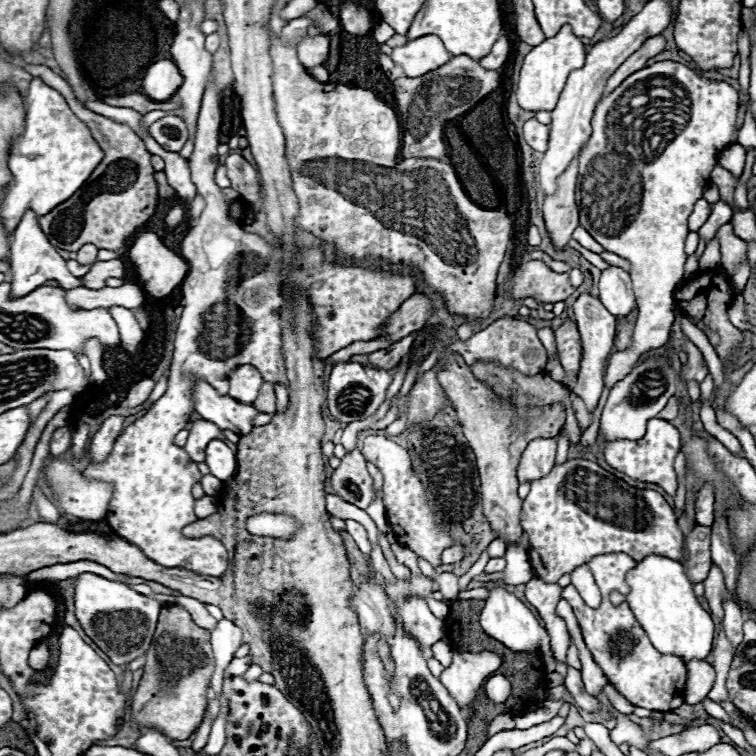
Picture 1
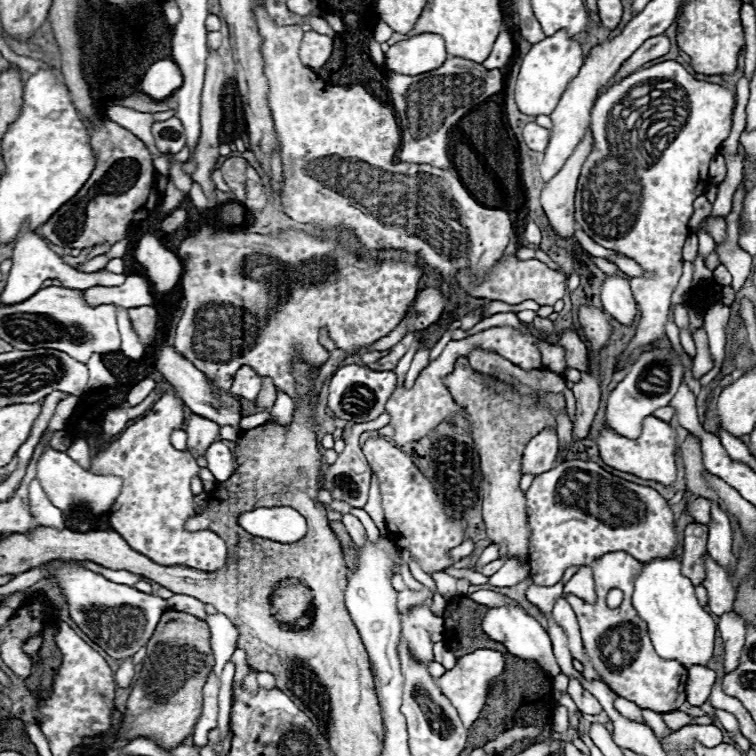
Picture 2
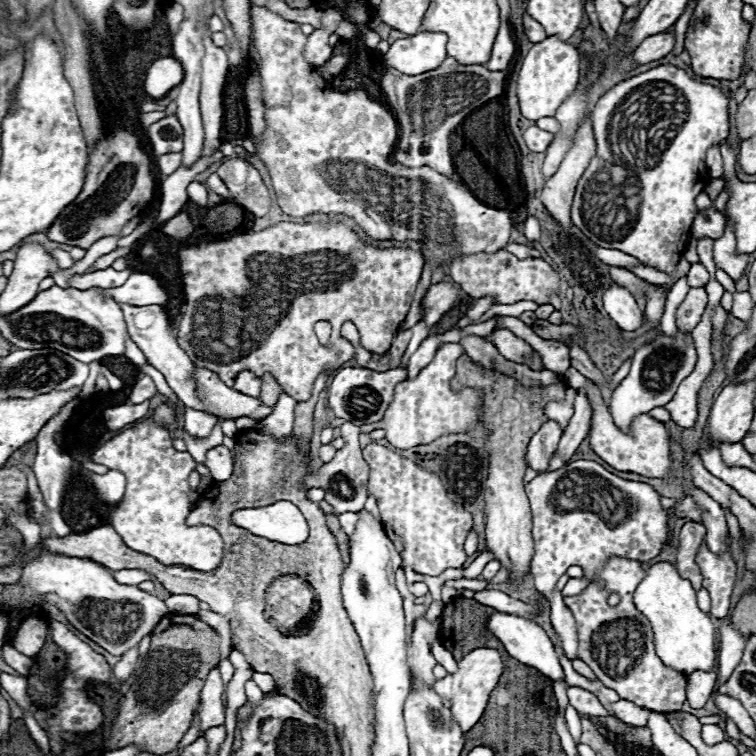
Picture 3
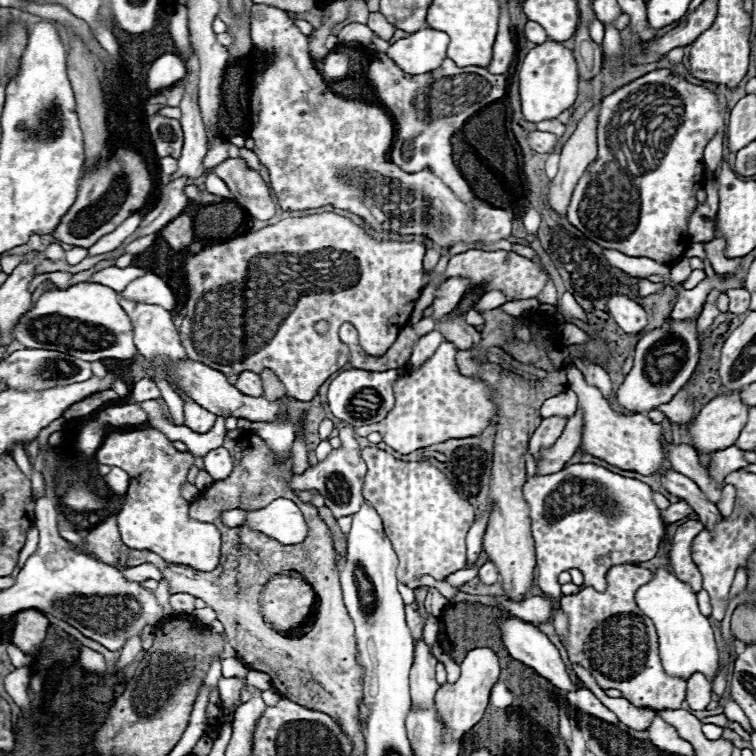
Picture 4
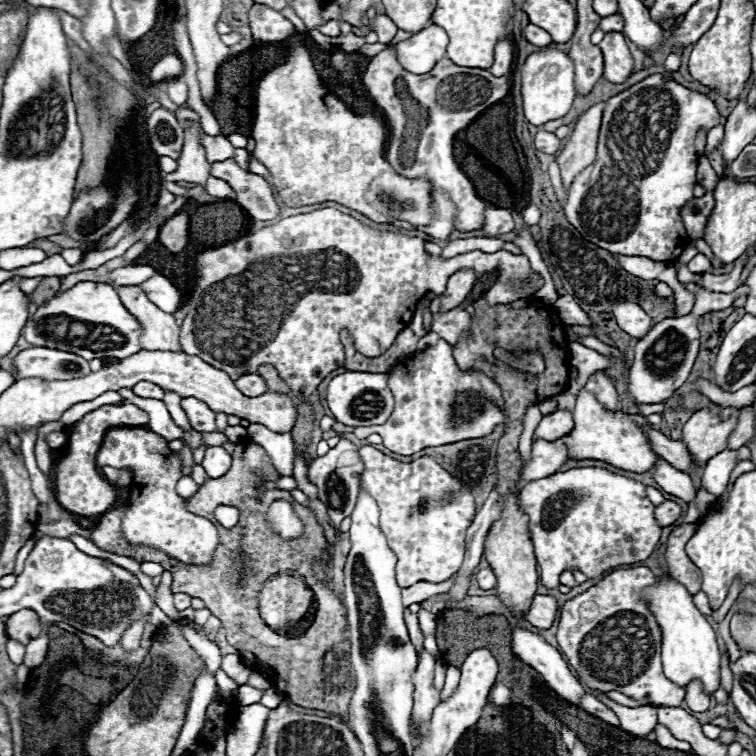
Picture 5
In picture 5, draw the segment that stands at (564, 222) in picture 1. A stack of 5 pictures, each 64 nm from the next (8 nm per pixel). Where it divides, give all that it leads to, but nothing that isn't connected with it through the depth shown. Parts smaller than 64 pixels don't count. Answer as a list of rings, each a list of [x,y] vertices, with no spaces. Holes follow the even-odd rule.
[[[604,102],[594,104],[588,108],[576,122],[574,132],[570,134],[566,146],[556,156],[556,162],[560,166],[562,186],[568,190],[574,182],[574,178],[596,160],[596,142],[598,142],[598,130],[600,130],[600,116],[604,112]]]

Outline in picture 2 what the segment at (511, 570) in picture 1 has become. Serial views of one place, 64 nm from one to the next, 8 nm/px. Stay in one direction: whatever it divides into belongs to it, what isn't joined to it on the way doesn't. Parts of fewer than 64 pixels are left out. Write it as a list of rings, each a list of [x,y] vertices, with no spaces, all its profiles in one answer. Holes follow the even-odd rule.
[[[508,558],[504,562],[504,566],[494,574],[490,576],[488,584],[494,584],[494,586],[516,586],[518,582],[526,580],[530,576],[530,566],[524,562],[524,560],[518,560],[518,558]]]

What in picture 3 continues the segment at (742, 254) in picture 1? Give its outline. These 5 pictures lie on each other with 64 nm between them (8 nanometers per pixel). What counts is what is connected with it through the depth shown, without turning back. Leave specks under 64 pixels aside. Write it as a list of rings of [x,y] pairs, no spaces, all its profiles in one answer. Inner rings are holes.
[[[708,208],[704,212],[698,212],[692,224],[692,236],[696,240],[700,238],[720,238],[724,234],[724,226],[726,226],[726,216],[718,210]]]

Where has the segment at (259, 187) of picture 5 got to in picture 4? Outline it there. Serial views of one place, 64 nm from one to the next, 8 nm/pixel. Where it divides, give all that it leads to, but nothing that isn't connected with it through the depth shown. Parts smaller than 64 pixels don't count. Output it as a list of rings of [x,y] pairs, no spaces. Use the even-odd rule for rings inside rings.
[[[226,158],[214,168],[214,174],[228,184],[236,204],[246,208],[252,218],[268,220],[274,216],[276,206],[272,202],[270,188],[256,170],[246,166],[242,158]]]

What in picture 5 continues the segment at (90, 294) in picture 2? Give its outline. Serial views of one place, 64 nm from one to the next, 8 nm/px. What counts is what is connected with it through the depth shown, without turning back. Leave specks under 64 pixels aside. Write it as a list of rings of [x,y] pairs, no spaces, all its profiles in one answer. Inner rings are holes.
[[[156,274],[152,278],[148,278],[146,282],[138,284],[138,288],[148,296],[148,300],[152,300],[160,310],[174,314],[178,310],[180,304],[180,292],[178,288],[164,276]]]

